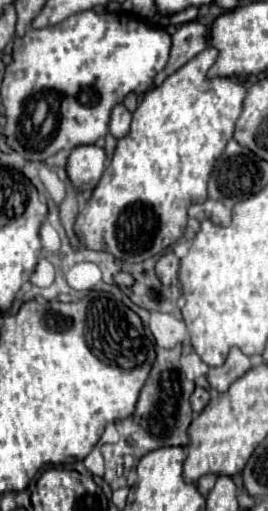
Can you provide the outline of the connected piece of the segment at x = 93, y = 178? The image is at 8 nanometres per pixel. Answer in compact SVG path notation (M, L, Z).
M77 146L67 160L67 174L77 190L93 190L105 170L107 154L101 146Z

